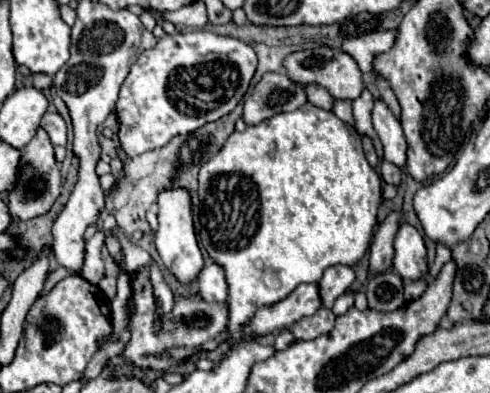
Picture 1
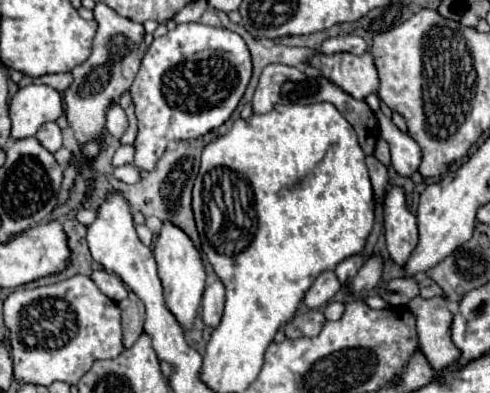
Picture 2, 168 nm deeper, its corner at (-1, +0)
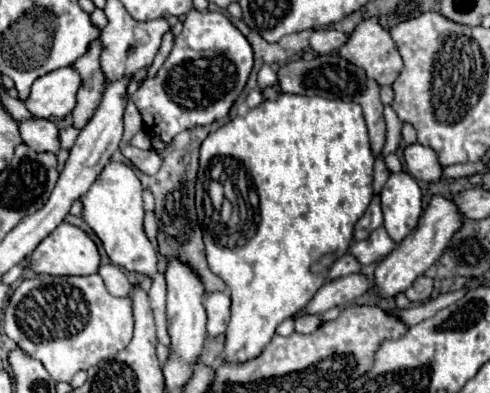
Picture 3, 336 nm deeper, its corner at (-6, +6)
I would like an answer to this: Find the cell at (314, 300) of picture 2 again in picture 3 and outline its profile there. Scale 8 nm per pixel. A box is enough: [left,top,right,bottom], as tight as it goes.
[328,254,360,280]

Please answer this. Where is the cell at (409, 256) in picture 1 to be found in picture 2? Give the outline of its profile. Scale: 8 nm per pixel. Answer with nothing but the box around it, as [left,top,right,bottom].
[383,186,417,266]

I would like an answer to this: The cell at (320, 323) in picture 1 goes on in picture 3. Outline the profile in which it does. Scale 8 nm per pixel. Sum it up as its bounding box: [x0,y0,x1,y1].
[296,314,322,334]

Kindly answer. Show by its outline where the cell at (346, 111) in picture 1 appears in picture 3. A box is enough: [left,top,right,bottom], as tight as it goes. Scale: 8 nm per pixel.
[262,54,386,156]

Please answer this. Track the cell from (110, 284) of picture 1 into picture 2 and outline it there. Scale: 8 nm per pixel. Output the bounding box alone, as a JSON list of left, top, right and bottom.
[91,270,129,302]

